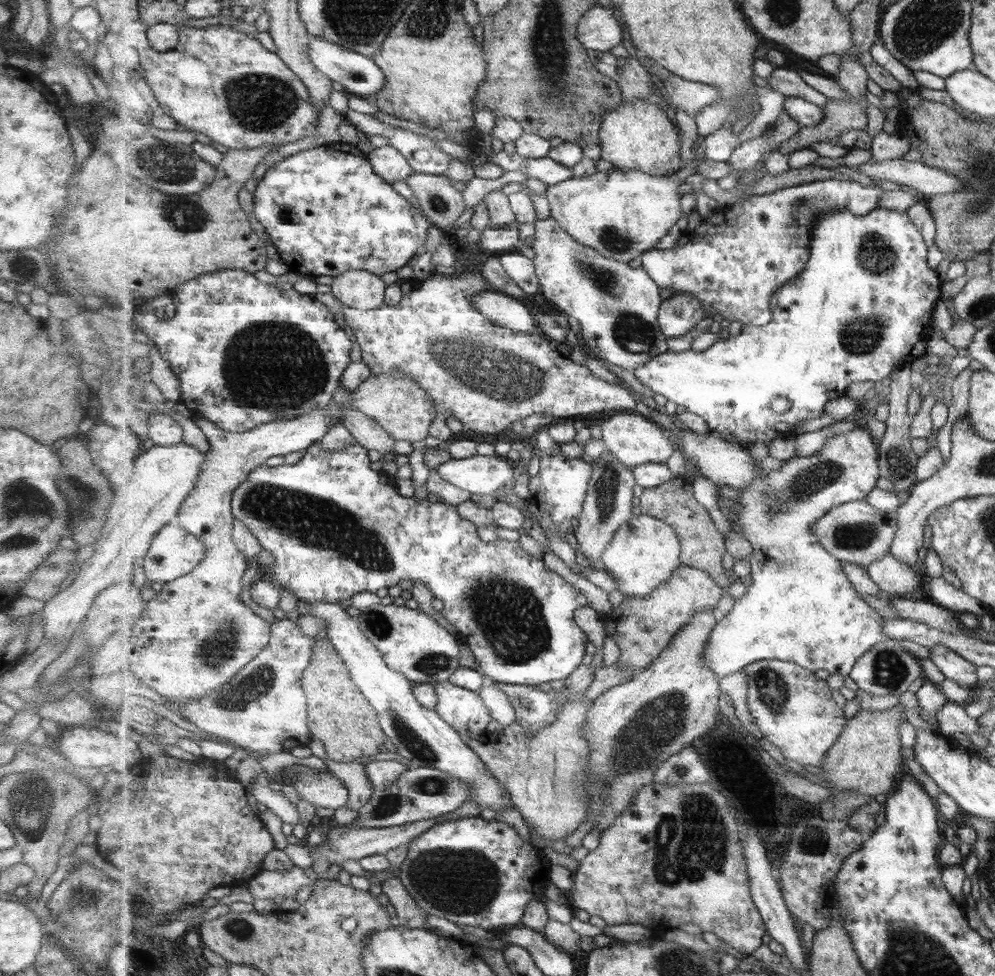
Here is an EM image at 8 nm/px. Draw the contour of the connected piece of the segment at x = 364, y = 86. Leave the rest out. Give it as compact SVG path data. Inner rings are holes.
M312 34L310 36L308 53L311 55L313 64L331 80L339 82L347 94L373 99L375 95L384 89L388 82L387 76L372 57L355 52L353 49L341 48L341 45L333 44L333 41L317 38Z

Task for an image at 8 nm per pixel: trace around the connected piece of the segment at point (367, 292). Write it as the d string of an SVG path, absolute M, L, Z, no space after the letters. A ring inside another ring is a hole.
M354 268L353 270L348 270L347 272L334 277L332 284L330 285L330 292L343 305L365 311L381 308L386 304L385 299L387 287L387 282L381 280L381 275L369 272L368 270Z

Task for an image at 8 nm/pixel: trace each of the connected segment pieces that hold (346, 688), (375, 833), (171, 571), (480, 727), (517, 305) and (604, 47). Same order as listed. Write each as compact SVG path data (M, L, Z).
M317 639L312 663L304 670L303 688L309 698L308 725L312 736L323 742L327 756L334 761L351 762L383 750L388 736L381 728L380 715L348 671L340 652L328 639Z
M435 819L421 820L409 825L402 825L389 828L341 828L340 826L333 828L328 832L328 840L317 847L309 847L313 864L319 861L330 862L331 864L343 864L345 860L355 860L360 862L363 858L376 855L387 855L395 848L408 847L413 840L419 838L425 831L431 830L437 825Z
M178 523L164 526L160 534L152 540L148 554L141 562L142 581L151 589L174 580L181 579L193 572L206 557L206 546L203 540L193 533L187 532Z
M450 680L434 685L438 694L436 711L466 740L479 740L487 733L492 712L478 691L463 688Z
M481 291L472 301L474 307L481 314L489 316L493 324L513 328L515 332L539 332L535 316L531 315L531 310L517 298L500 291Z
M595 5L578 24L579 40L588 50L611 52L623 42L623 31L613 11Z

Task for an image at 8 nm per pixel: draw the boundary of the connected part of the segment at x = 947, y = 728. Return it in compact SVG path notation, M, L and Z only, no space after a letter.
M947 701L937 712L938 731L948 737L956 737L959 732L963 734L978 733L979 722L967 714L964 705Z

